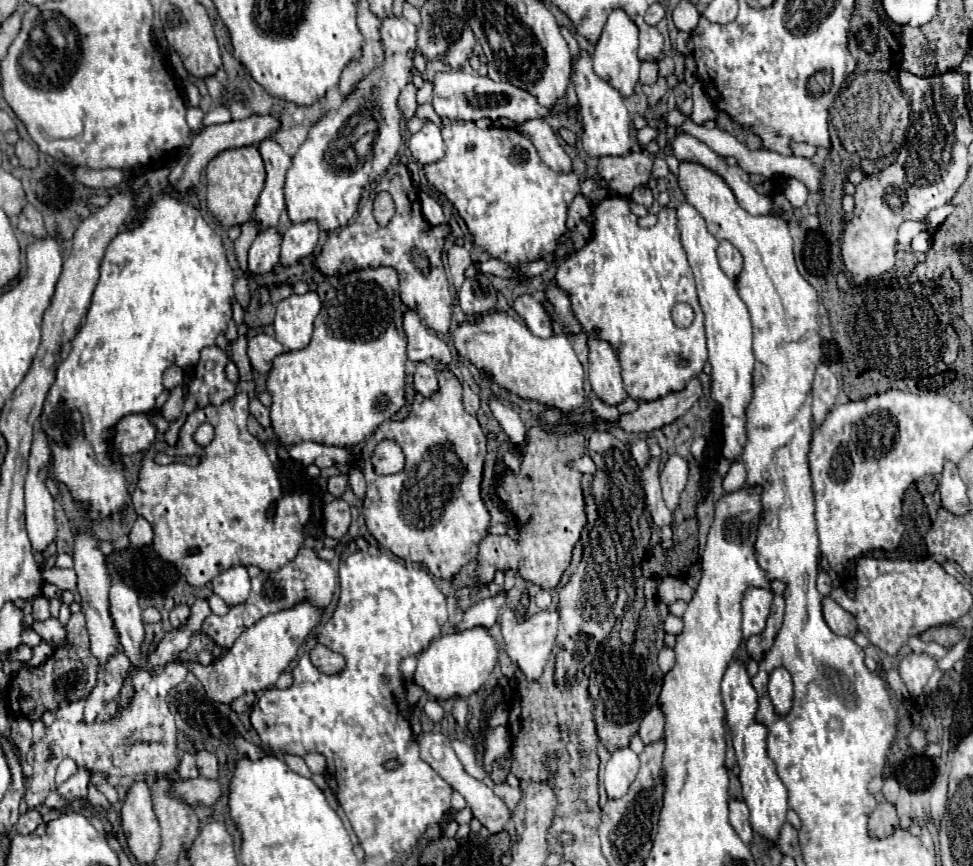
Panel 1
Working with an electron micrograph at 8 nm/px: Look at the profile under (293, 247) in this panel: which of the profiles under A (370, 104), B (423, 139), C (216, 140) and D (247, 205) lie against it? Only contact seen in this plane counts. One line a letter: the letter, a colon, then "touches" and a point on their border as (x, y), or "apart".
A: touches (309, 220)
B: apart
C: apart
D: apart

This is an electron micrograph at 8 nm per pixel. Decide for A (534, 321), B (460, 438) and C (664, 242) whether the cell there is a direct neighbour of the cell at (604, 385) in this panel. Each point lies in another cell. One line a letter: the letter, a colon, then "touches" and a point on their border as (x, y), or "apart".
A: apart
B: apart
C: touches (617, 357)

